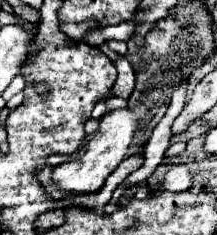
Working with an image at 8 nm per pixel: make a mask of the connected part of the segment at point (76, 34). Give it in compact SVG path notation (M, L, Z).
M85 21L85 23L61 23L59 25L61 31L71 37L71 39L79 39L83 33L87 33L91 27L97 27L97 23L93 21Z

